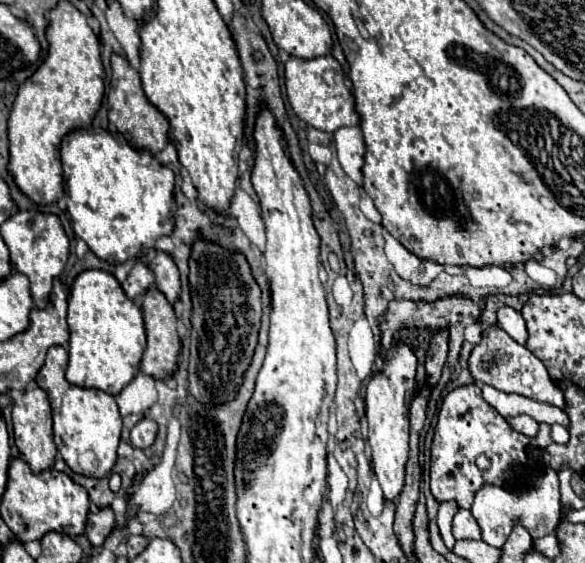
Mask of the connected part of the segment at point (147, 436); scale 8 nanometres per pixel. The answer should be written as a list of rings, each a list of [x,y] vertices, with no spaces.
[[[144,417],[144,419],[140,419],[140,421],[132,427],[132,431],[130,431],[130,441],[132,441],[132,445],[138,447],[138,449],[146,449],[146,447],[150,447],[150,445],[154,443],[156,431],[158,431],[158,425],[154,423],[154,419]]]

